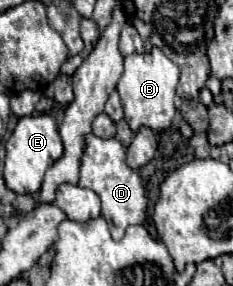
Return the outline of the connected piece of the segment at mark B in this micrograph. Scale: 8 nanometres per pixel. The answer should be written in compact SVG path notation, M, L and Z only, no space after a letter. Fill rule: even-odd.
M157 47L151 53L125 57L125 71L117 83L121 103L125 109L125 121L135 133L139 127L149 127L155 133L167 129L175 115L175 87L179 81L179 67Z

